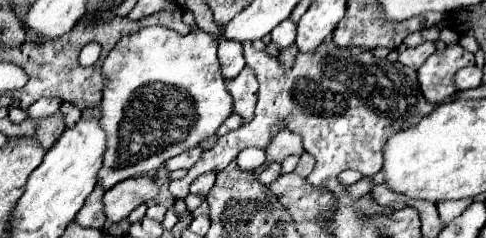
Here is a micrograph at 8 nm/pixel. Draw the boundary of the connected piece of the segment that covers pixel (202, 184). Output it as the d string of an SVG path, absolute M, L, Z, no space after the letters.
M214 172L202 174L200 178L196 178L196 180L190 184L190 192L192 192L192 194L208 194L210 188L214 186L214 180L216 180L216 174L214 174Z

